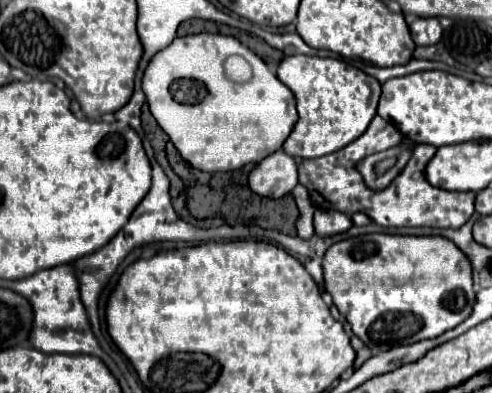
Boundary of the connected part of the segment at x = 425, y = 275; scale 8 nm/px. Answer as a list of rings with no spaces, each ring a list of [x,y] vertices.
[[[365,234],[335,242],[323,256],[323,286],[331,294],[333,304],[351,324],[357,338],[363,340],[373,352],[391,350],[399,344],[415,344],[435,338],[457,324],[461,324],[473,310],[475,290],[471,264],[467,256],[447,238],[441,236],[391,236],[391,234]]]

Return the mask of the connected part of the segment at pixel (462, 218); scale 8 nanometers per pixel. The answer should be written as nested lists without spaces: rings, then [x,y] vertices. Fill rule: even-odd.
[[[375,116],[371,120],[369,128],[365,130],[365,134],[359,136],[357,140],[353,140],[349,146],[345,146],[333,154],[315,158],[315,160],[303,160],[299,164],[299,182],[309,190],[311,200],[317,208],[323,208],[323,210],[333,208],[347,216],[353,216],[355,212],[363,212],[371,218],[371,222],[375,222],[379,226],[395,226],[395,228],[403,228],[403,226],[459,228],[459,226],[463,226],[475,212],[475,208],[473,208],[475,192],[447,192],[447,190],[439,190],[439,188],[427,184],[425,166],[433,158],[433,154],[437,150],[435,146],[415,144],[411,148],[411,158],[409,158],[405,170],[401,172],[401,176],[397,176],[397,182],[391,182],[389,188],[375,192],[365,186],[363,176],[357,172],[357,162],[363,158],[359,154],[375,154],[375,152],[387,150],[391,146],[397,146],[401,140],[403,140],[403,136],[399,134],[399,130],[395,126],[391,126],[389,122]]]

